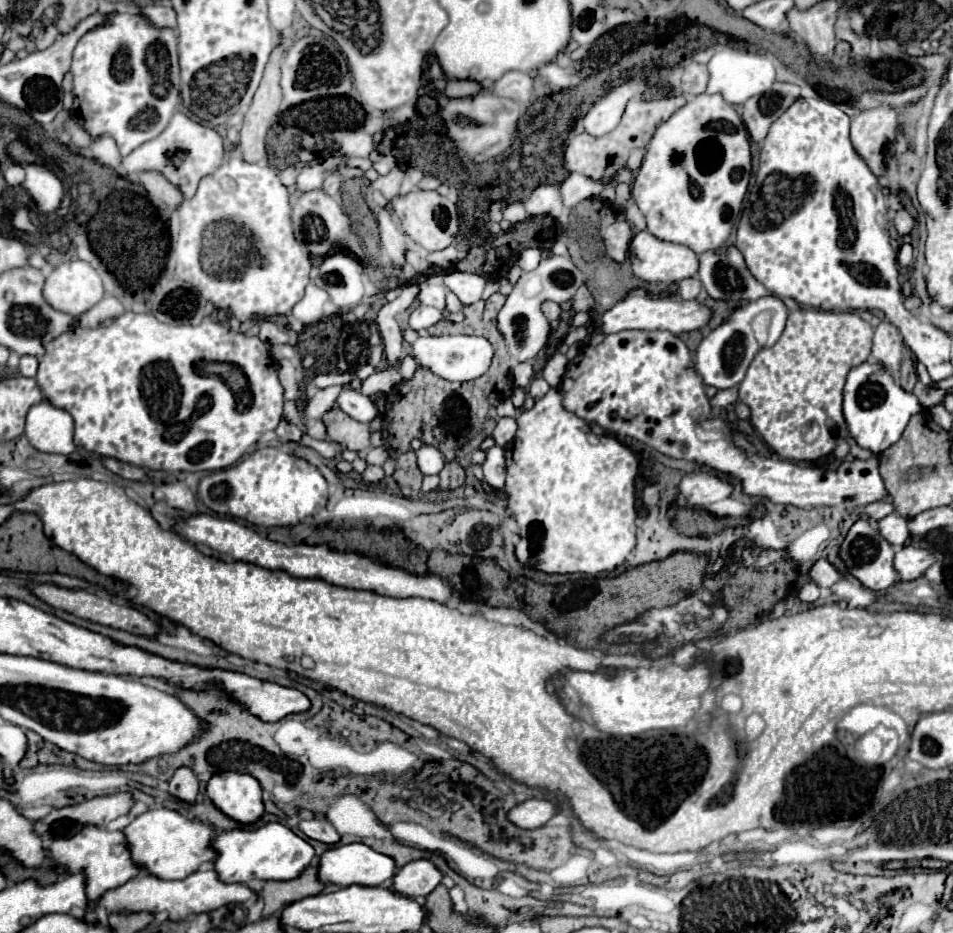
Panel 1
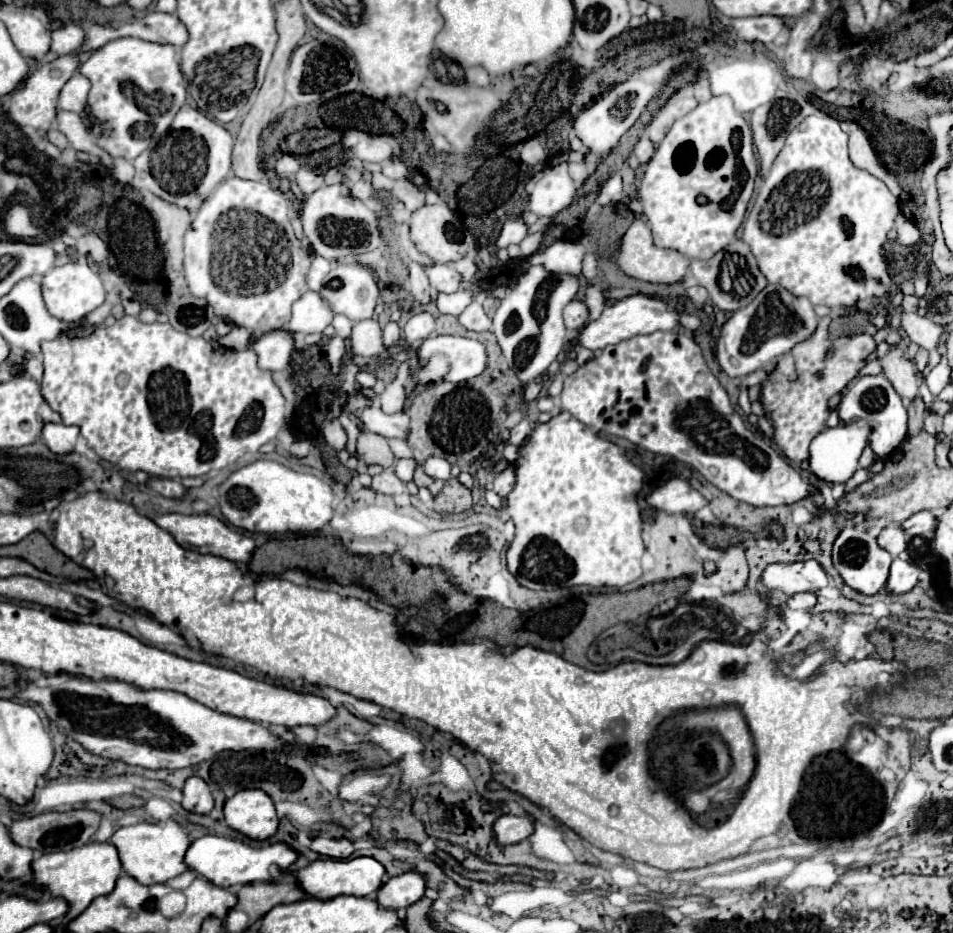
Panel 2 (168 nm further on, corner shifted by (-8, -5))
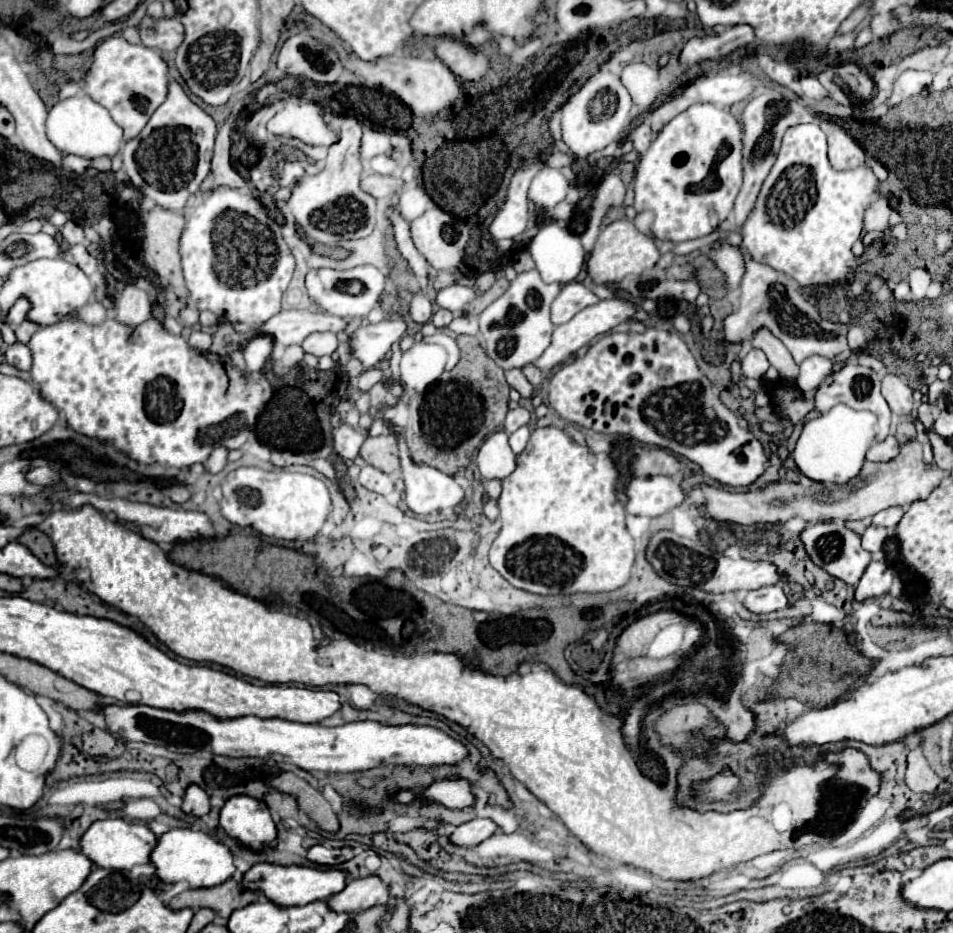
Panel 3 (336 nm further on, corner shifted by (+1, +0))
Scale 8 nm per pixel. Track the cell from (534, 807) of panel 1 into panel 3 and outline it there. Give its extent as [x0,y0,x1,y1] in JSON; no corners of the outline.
[448,818,498,848]

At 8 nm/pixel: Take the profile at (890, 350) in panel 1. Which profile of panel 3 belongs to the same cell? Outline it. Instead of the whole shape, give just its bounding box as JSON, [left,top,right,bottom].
[882,376,914,416]

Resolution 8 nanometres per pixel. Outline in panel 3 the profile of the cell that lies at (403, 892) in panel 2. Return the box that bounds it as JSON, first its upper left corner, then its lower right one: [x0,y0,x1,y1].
[326,876,390,914]

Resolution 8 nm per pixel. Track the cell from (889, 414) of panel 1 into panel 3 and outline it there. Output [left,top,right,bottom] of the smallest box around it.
[814,364,890,426]

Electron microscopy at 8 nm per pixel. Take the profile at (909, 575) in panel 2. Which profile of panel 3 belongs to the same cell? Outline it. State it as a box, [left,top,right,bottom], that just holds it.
[854,562,894,602]

